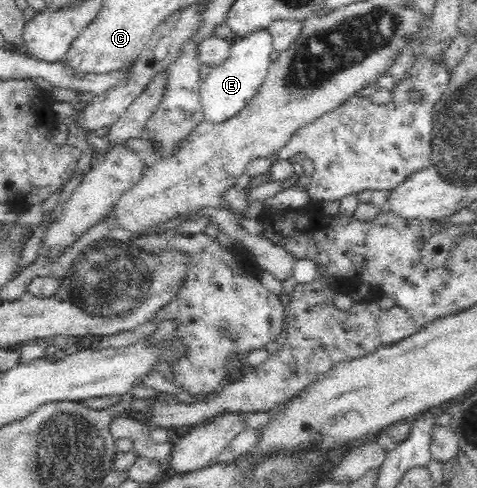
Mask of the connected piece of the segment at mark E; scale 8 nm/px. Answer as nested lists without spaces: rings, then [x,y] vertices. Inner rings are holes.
[[[259,29],[245,37],[233,38],[227,59],[212,67],[211,72],[201,80],[200,102],[204,119],[217,125],[237,115],[257,93],[265,79],[273,51],[272,37],[266,29]]]

